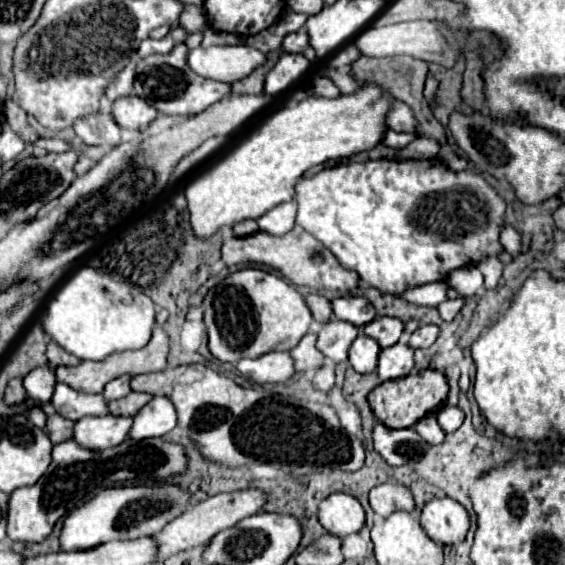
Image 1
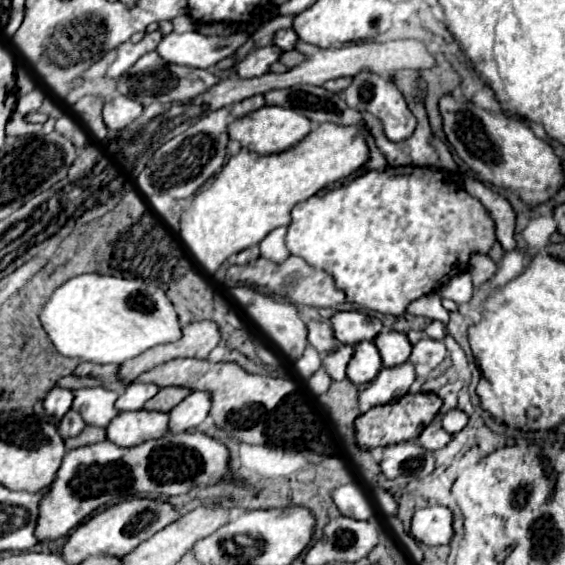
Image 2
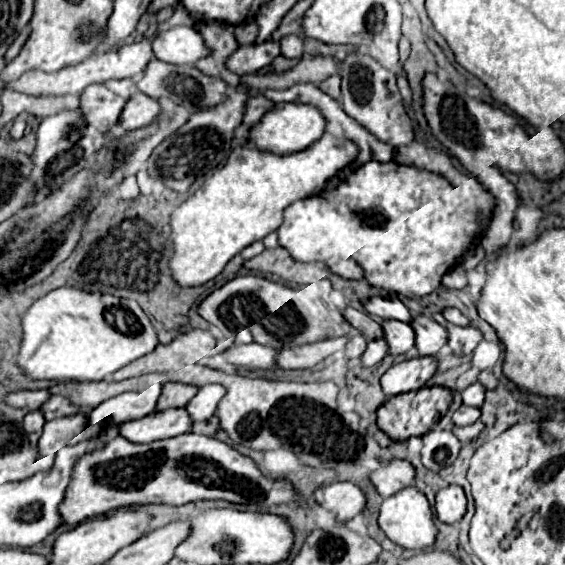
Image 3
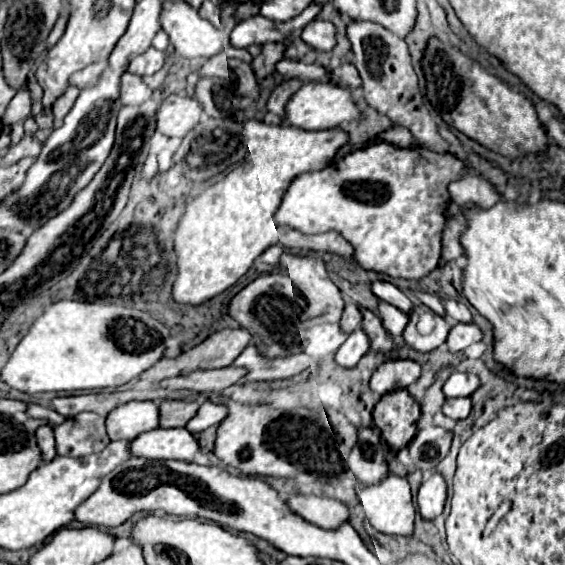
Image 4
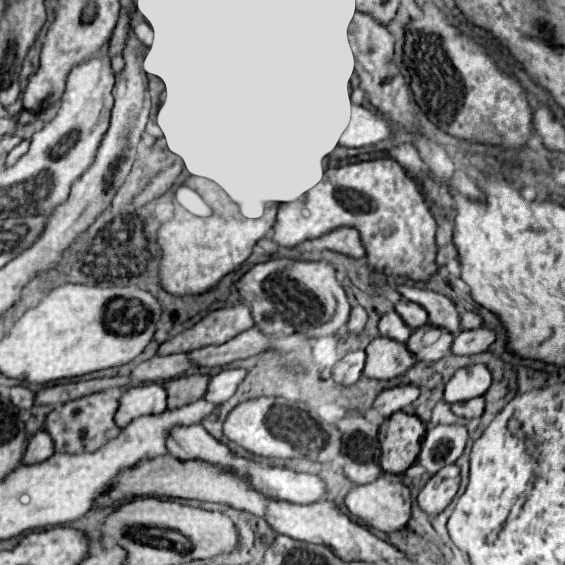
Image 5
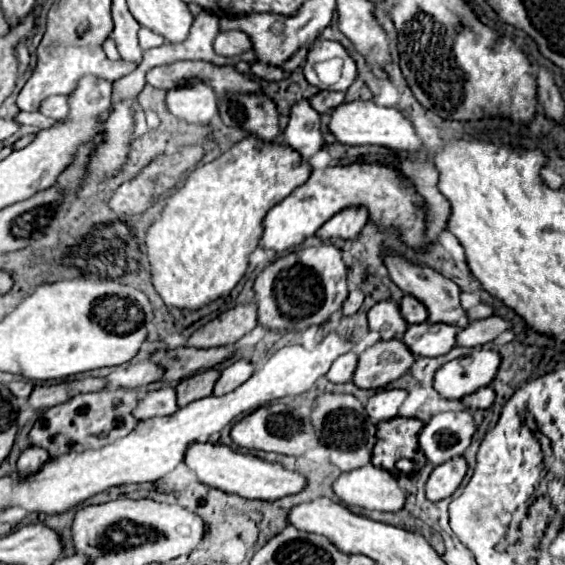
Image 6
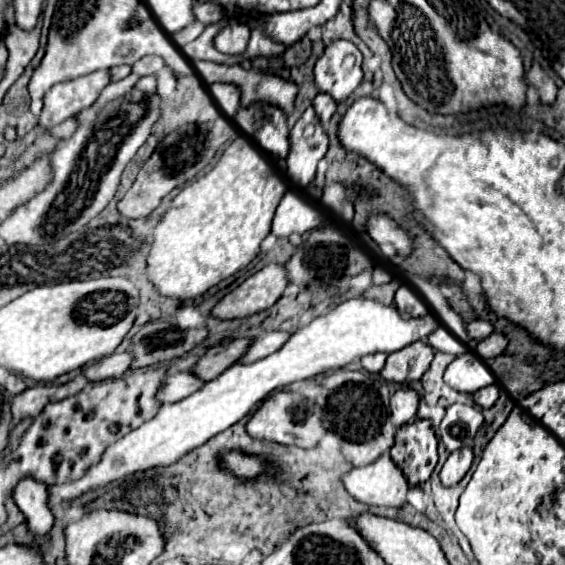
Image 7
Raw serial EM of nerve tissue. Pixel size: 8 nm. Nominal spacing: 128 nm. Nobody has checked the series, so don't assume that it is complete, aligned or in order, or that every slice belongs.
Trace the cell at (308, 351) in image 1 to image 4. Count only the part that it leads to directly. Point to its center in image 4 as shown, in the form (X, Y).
(276, 370)

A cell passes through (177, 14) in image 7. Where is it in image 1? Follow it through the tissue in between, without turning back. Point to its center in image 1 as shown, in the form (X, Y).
(223, 64)

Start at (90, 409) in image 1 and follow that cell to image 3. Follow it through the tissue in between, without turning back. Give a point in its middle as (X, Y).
(57, 407)

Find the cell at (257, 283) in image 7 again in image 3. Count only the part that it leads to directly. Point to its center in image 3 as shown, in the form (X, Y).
(196, 348)

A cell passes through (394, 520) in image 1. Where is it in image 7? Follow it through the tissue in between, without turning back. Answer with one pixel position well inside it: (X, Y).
(384, 483)

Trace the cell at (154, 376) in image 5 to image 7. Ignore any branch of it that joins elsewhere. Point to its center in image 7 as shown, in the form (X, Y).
(114, 366)

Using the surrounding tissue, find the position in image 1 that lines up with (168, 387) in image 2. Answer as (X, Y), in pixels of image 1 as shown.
(146, 387)

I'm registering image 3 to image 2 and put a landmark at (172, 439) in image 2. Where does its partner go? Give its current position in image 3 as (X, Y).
(172, 440)

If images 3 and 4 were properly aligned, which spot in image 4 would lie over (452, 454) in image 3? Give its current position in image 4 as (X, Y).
(437, 453)

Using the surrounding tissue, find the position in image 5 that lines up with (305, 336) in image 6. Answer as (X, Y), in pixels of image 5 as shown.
(314, 332)

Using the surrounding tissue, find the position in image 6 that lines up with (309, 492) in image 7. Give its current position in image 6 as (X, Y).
(288, 491)

